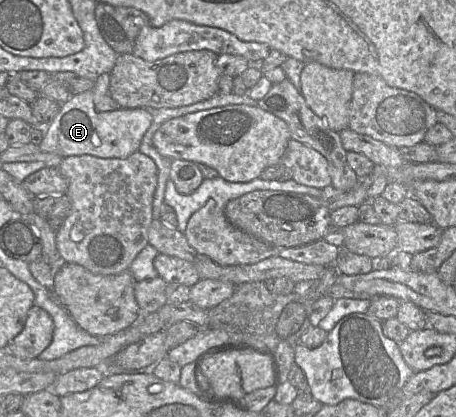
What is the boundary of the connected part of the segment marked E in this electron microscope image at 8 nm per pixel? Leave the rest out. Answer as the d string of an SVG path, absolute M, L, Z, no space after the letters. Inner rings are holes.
M103 73L96 79L91 90L71 95L53 121L45 127L41 150L63 158L84 154L99 158L126 158L137 151L152 123L152 114L146 108L120 107L114 111L98 111L94 95L109 93L109 86L110 73Z

